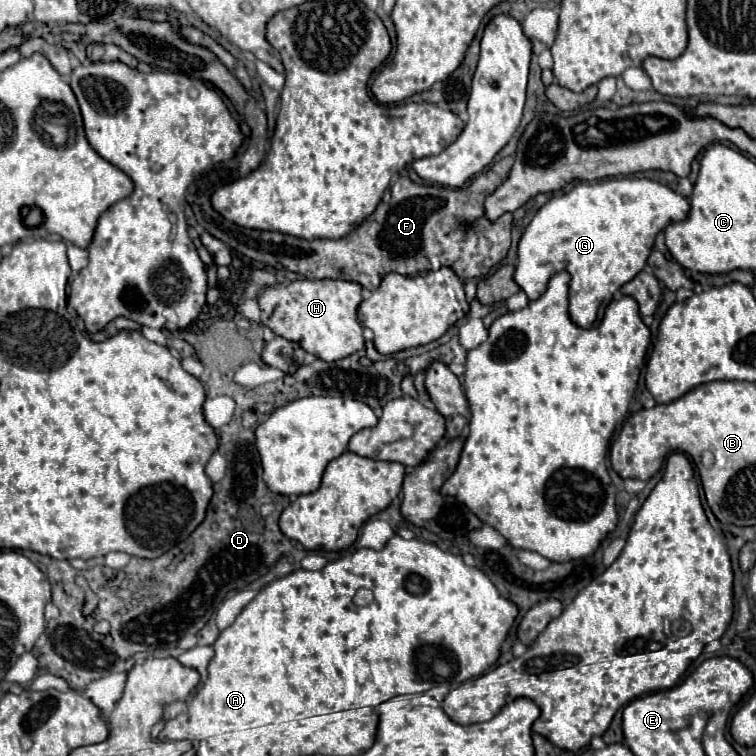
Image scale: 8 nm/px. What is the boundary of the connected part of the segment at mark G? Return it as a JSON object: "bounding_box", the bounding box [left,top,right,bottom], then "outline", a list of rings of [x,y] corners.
{"bounding_box":[515,178,689,328],"outline":[[[609,178],[599,182],[581,182],[569,192],[549,198],[533,216],[517,244],[517,266],[515,282],[527,294],[529,300],[537,300],[553,274],[559,270],[569,272],[571,290],[569,290],[569,316],[581,328],[593,328],[601,322],[607,304],[613,300],[613,294],[629,280],[633,280],[651,254],[655,236],[671,222],[687,218],[689,202],[675,194],[671,188],[653,182],[649,178]]]}

